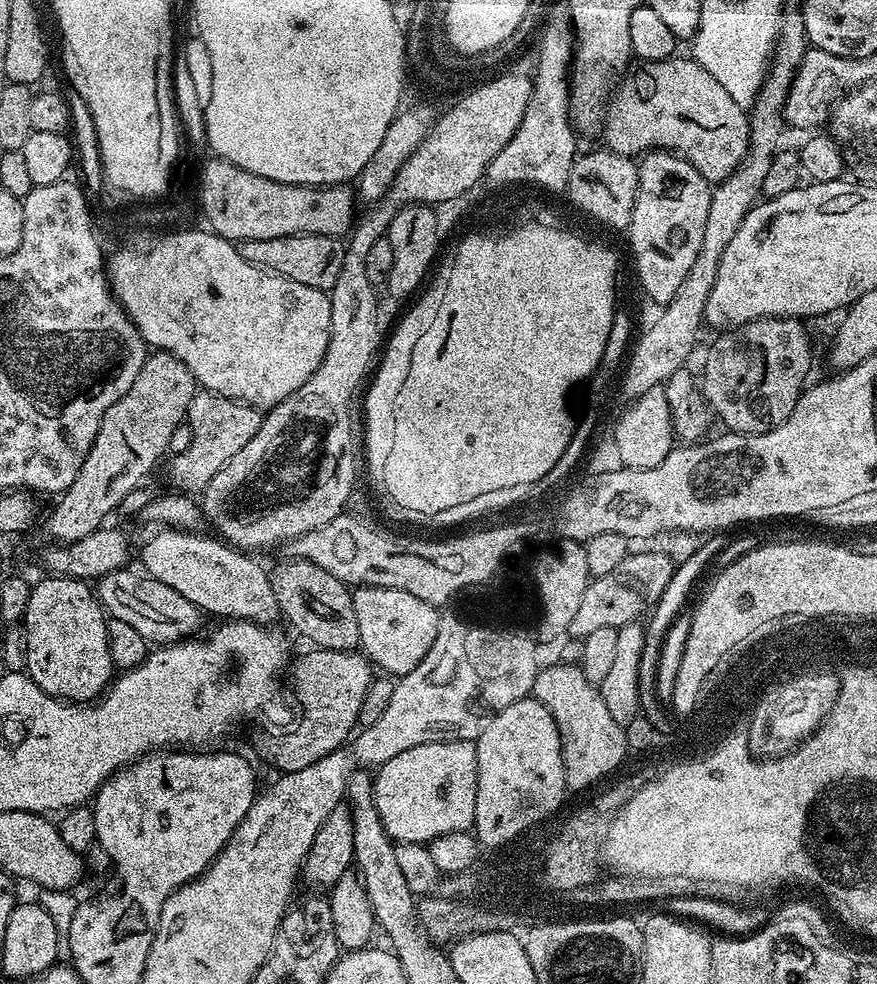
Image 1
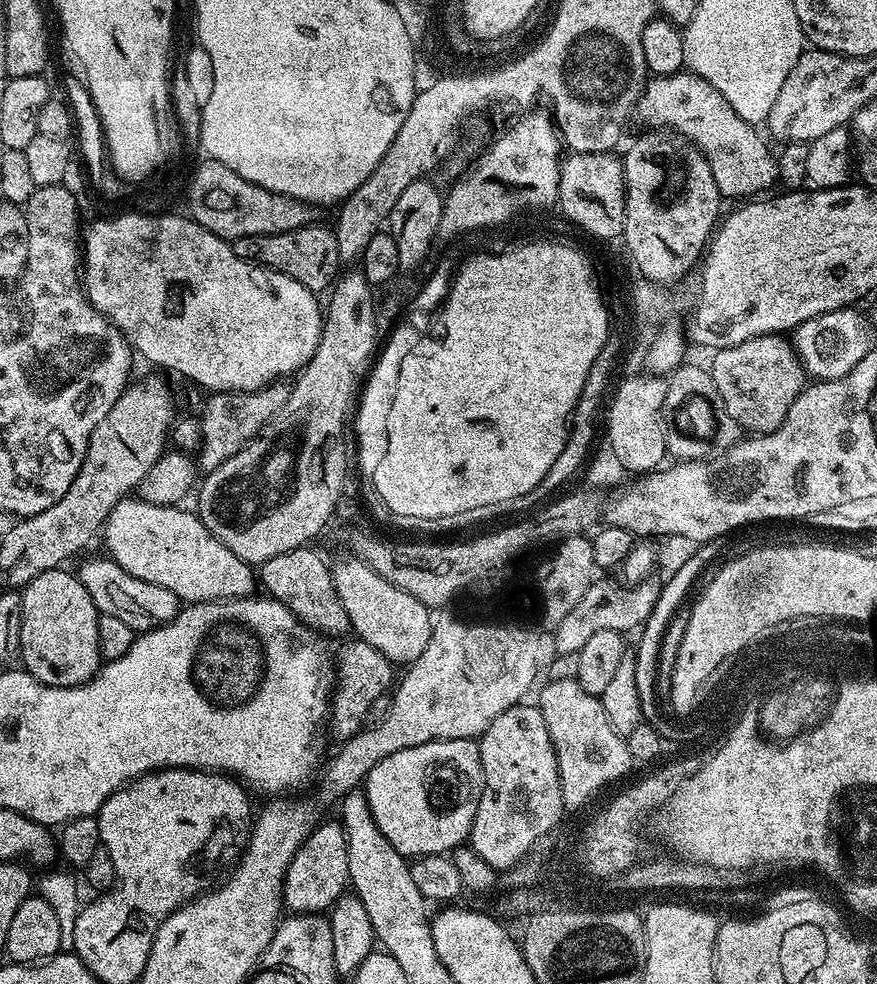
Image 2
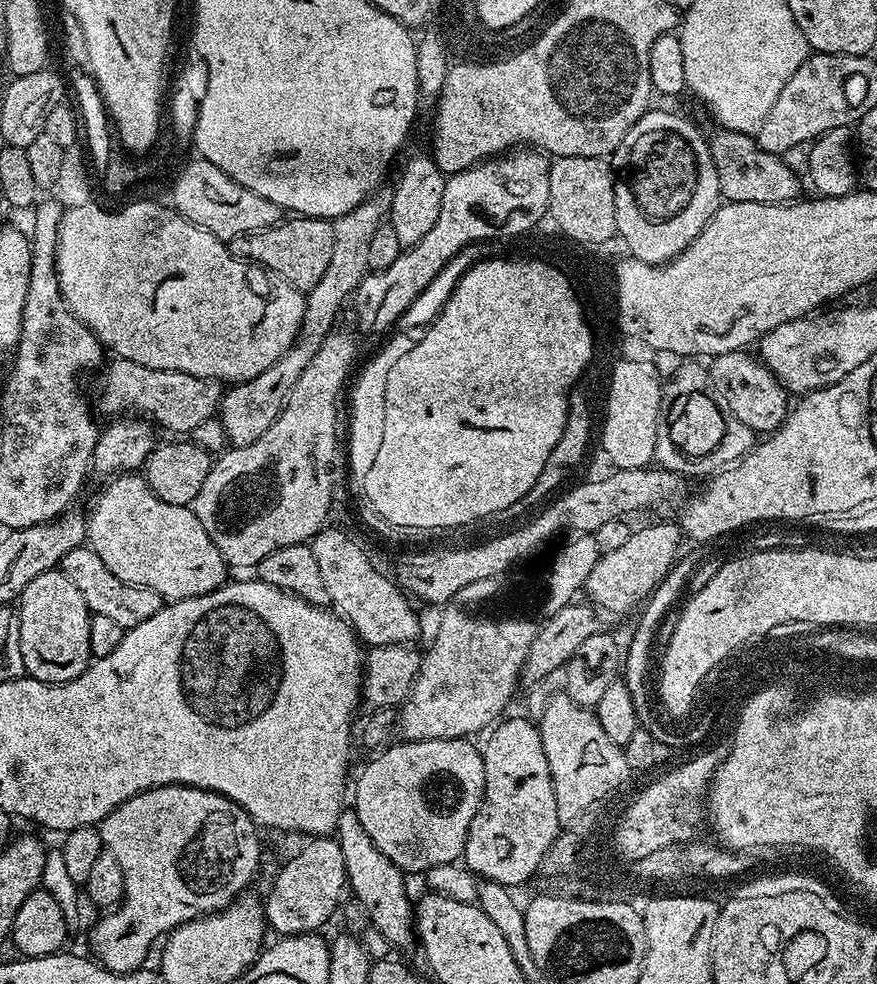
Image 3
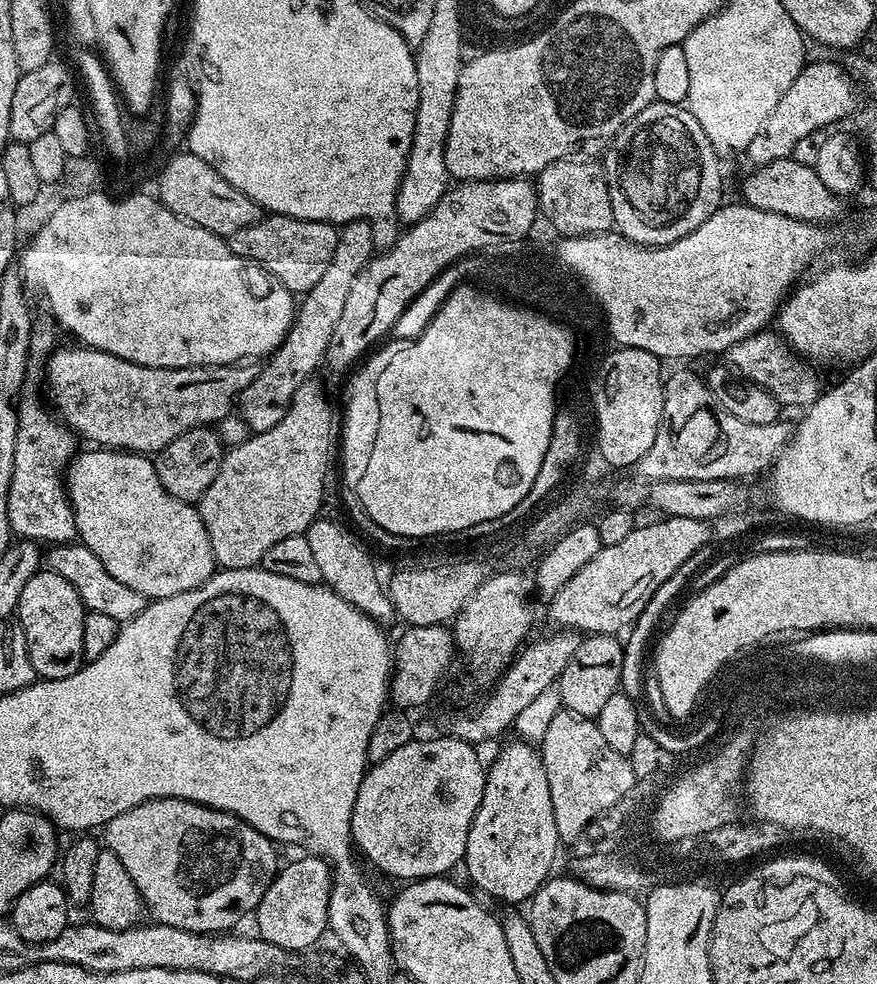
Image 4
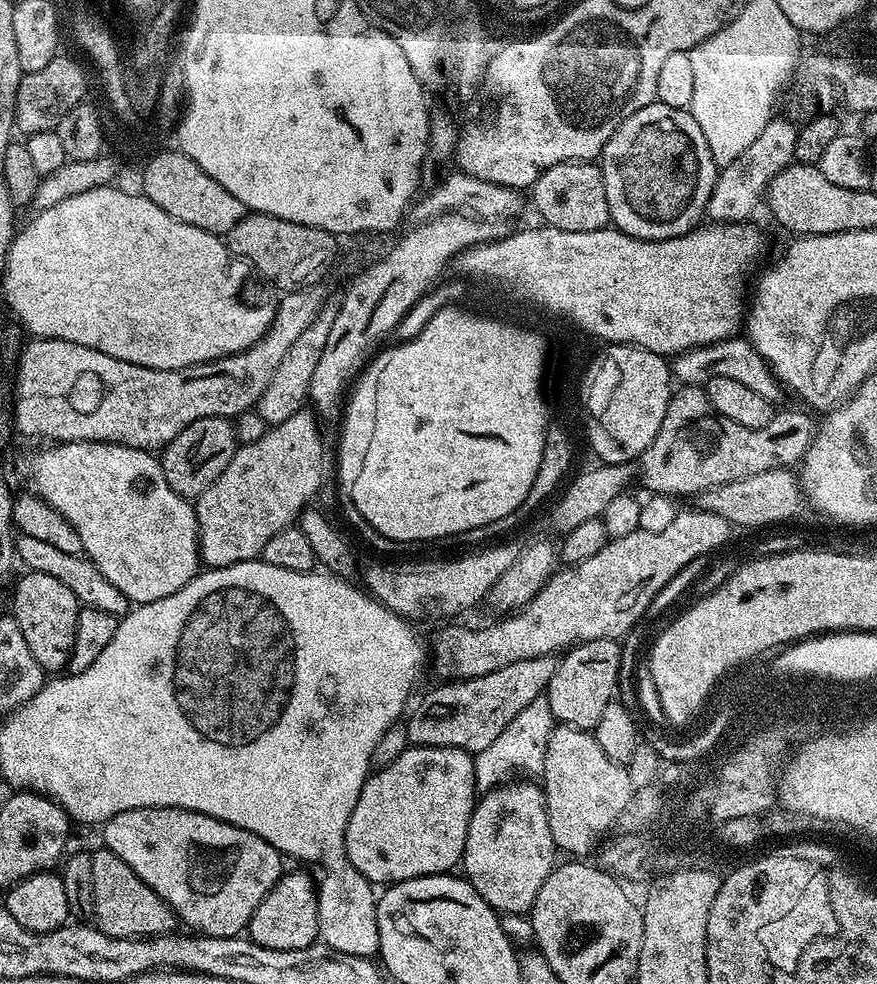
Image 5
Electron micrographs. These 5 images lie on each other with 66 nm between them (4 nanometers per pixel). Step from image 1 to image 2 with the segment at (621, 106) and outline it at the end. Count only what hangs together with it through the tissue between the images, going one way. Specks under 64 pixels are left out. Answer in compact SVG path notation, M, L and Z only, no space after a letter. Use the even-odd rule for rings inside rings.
M681 70L673 76L658 76L649 79L645 83L640 101L636 104L634 116L637 121L640 119L644 123L645 129L671 130L696 145L708 158L710 174L714 174L714 182L718 186L721 197L756 198L767 193L764 191L772 183L774 185L777 183L778 160L774 152L771 152L764 145L765 137L763 135L760 137L756 133L759 131L753 125L747 124L742 118L738 118L738 114L734 114L734 110L722 98L722 94L718 94L718 90L714 90L714 86L710 86L710 82L706 82L701 76L696 76L687 70Z

